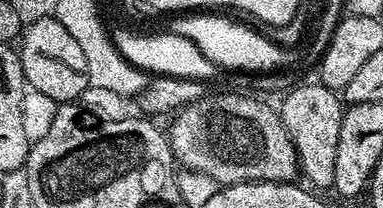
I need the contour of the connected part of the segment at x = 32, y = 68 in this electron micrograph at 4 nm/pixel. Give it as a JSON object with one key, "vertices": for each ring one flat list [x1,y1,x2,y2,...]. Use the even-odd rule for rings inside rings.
{"vertices":[[54,17,36,19,23,28,18,39,18,50,24,82,40,95,53,99,53,104,71,103,79,100,84,90,89,90,88,70,86,69,86,56,82,54,82,45,74,41,70,29,62,25]]}

